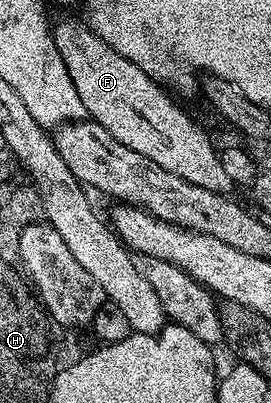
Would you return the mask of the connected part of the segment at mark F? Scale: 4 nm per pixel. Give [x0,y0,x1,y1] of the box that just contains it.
[51,19,233,193]

